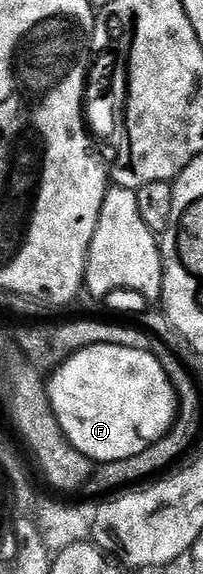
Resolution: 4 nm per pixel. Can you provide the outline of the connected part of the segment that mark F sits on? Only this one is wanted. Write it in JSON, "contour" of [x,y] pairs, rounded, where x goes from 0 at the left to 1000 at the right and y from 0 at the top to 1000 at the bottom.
{"contour":[[[483,599],[355,615],[266,643],[227,664],[236,699],[330,768],[399,791],[493,810],[655,798],[754,770],[818,758],[862,732],[862,676],[833,666],[783,625],[714,610],[635,603]]]}

